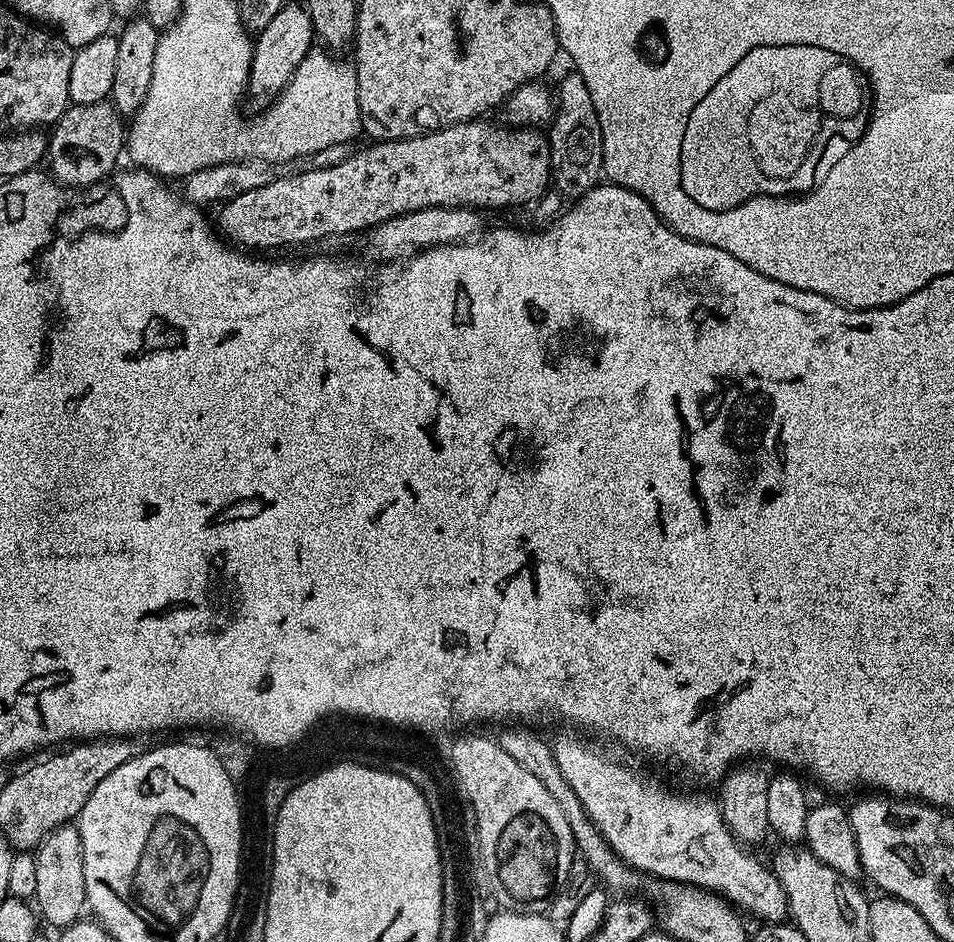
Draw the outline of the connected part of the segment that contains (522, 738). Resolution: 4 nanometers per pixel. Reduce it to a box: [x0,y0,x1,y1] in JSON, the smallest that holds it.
[496,726,645,894]

